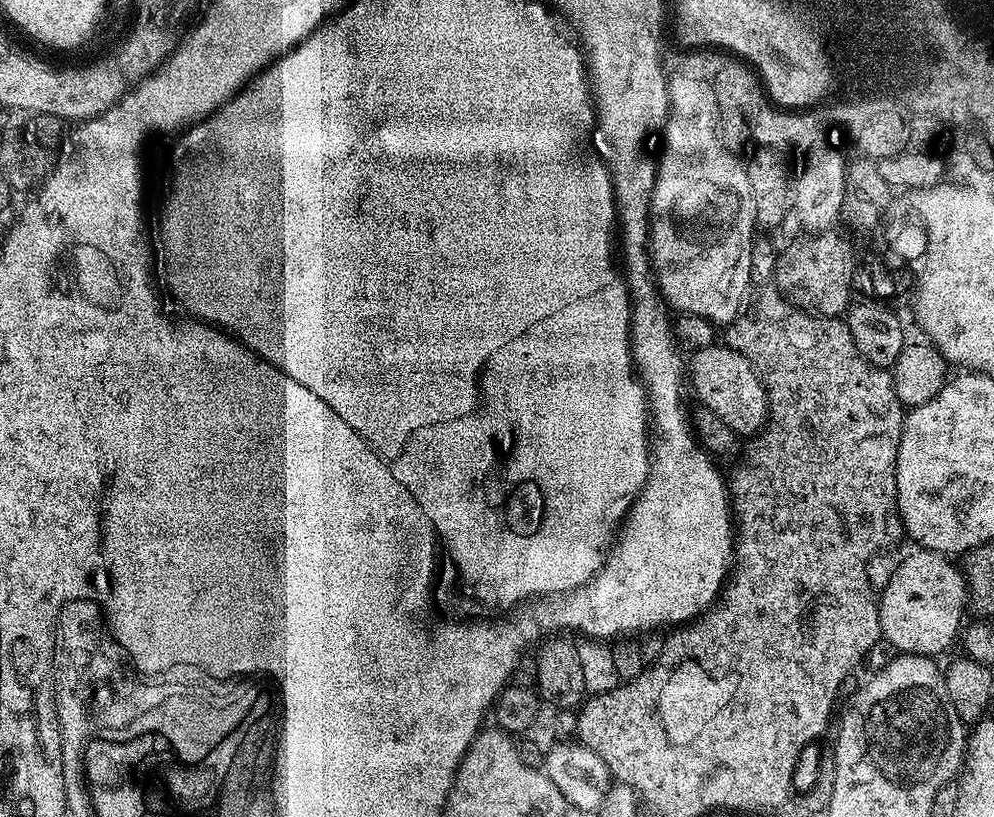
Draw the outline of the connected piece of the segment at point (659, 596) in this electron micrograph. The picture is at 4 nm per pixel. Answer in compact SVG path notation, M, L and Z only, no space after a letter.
M669 405L664 411L660 420L660 437L662 439L660 450L660 468L654 476L654 480L650 482L648 492L644 494L644 498L639 504L639 508L636 508L636 512L633 512L631 524L628 526L628 531L622 534L622 544L620 548L616 548L615 555L612 555L612 572L604 568L606 574L600 574L596 580L586 580L582 584L582 594L585 601L587 601L586 607L593 612L594 615L600 616L600 620L592 620L588 624L588 628L596 633L597 637L612 636L611 638L619 637L621 634L636 634L641 628L642 631L648 632L651 628L660 628L663 624L672 624L668 626L684 626L689 622L696 619L701 612L708 611L713 604L716 603L722 589L726 584L726 577L730 572L730 565L734 560L734 517L730 511L730 497L728 494L728 485L725 477L720 477L720 472L716 469L713 457L708 455L706 462L700 460L700 456L690 456L692 454L692 448L682 448L682 430L685 427L683 423L670 425L669 416L679 411L677 405Z

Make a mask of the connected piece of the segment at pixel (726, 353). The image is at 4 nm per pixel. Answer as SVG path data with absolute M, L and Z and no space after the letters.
M713 344L691 353L688 380L691 391L702 396L718 412L721 425L747 438L757 435L767 423L768 396L752 364L726 344Z

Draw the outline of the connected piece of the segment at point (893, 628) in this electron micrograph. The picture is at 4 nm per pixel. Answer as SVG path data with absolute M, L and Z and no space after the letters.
M912 550L905 555L902 566L898 566L898 570L894 573L894 578L890 578L890 582L886 582L884 588L879 589L878 603L880 606L880 634L885 641L889 640L890 643L896 647L895 651L900 654L907 654L909 656L930 656L933 658L939 657L939 652L944 652L948 647L957 643L954 634L965 623L964 608L966 609L966 601L968 598L968 590L964 582L963 571L959 567L956 568L951 564L949 557L943 552L925 552L923 550Z

